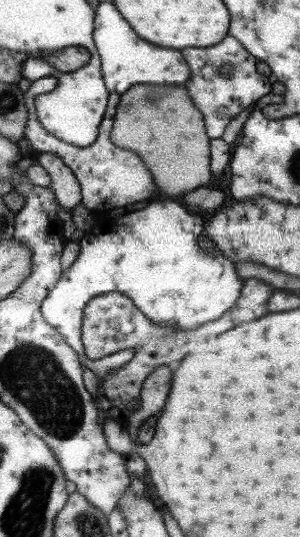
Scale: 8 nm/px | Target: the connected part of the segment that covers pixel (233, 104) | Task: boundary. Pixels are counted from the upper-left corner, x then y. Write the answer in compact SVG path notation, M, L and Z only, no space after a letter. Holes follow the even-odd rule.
M233 37L223 39L223 43L219 43L215 47L187 49L187 51L183 51L183 55L187 55L187 63L191 63L191 71L195 71L191 75L191 83L187 83L187 87L191 87L191 99L195 99L195 103L199 103L199 111L203 111L203 115L207 115L207 132L211 140L219 139L223 135L225 127L229 125L231 119L237 117L237 113L254 105L267 93L272 93L271 83L263 75L259 75L255 69L257 59L253 55L249 55L249 51L243 49L243 45ZM223 65L231 67L229 78L225 78L219 72Z

